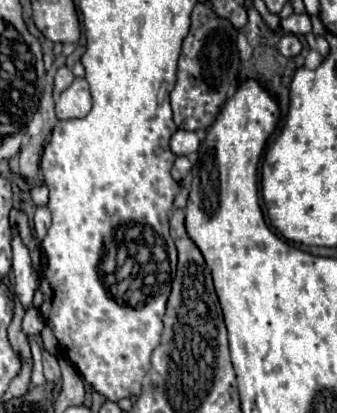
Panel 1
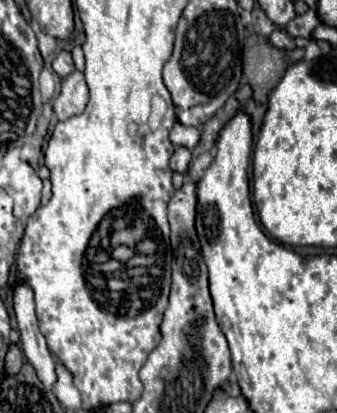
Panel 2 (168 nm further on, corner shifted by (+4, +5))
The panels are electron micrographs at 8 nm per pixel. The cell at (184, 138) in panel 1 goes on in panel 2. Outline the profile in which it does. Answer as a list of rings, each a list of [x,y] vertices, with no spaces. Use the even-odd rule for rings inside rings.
[[[176,122],[174,128],[170,130],[170,140],[172,140],[174,146],[184,146],[184,148],[192,150],[200,140],[200,130]]]

